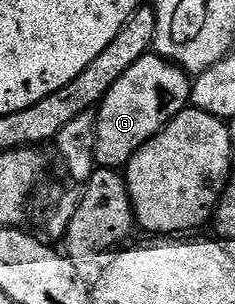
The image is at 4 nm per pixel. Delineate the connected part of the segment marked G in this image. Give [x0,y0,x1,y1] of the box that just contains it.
[95,52,191,168]

